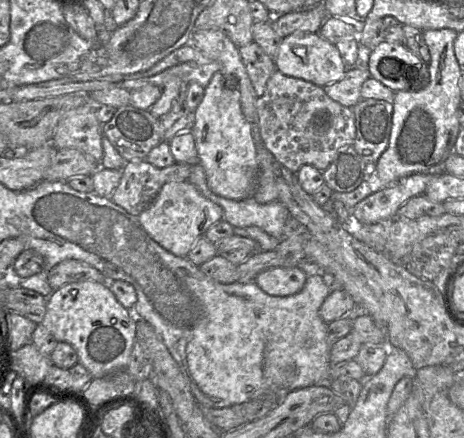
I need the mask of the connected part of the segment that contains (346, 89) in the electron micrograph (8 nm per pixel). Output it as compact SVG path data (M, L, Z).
M349 67L341 80L328 84L323 89L332 100L353 108L362 99L361 87L369 77L367 67Z

